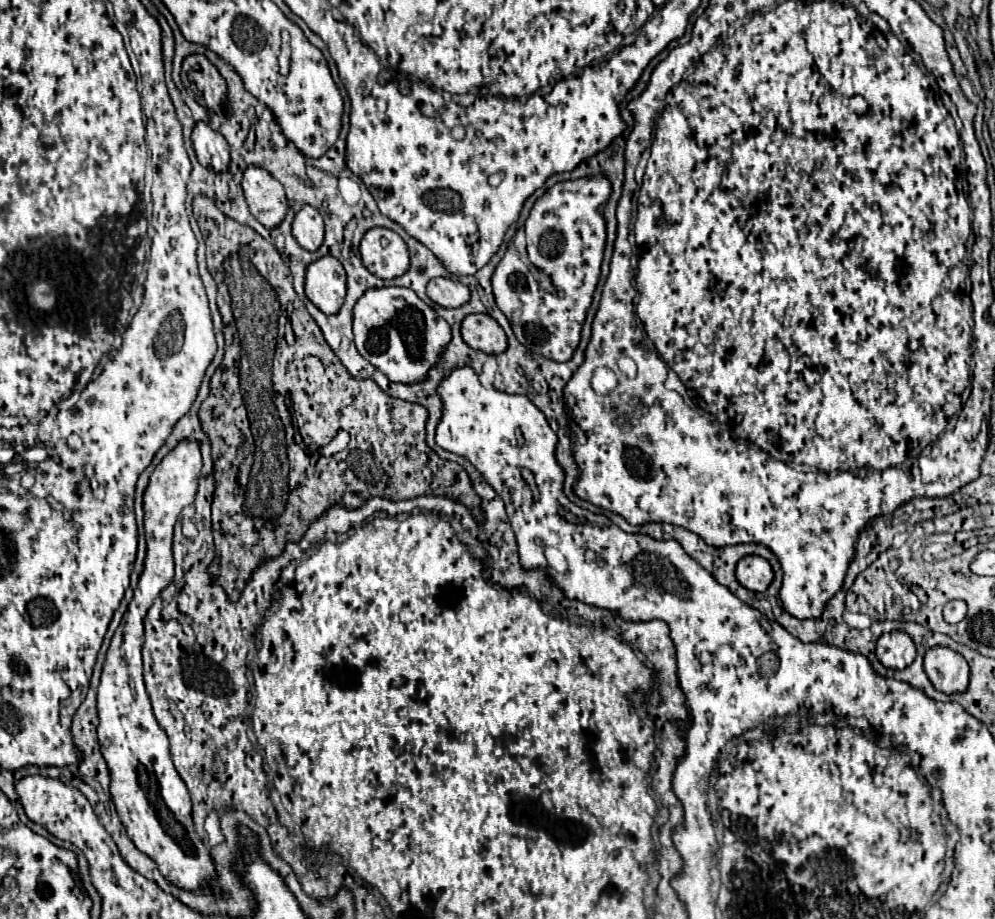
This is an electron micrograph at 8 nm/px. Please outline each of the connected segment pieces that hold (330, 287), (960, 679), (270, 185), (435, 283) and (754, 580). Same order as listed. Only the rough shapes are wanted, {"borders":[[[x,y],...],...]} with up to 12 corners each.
{"borders":[[[324,256],[308,266],[306,296],[336,314],[346,296],[346,272]],[[930,648],[928,680],[938,692],[964,692],[968,662],[950,648]],[[250,166],[242,188],[252,216],[266,228],[282,224],[282,184]],[[434,278],[426,286],[432,302],[460,308],[470,290],[458,280]],[[746,556],[736,578],[752,592],[764,592],[774,574],[764,558]]]}

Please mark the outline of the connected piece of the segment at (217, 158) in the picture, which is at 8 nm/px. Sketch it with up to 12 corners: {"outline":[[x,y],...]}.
{"outline":[[198,122],[192,142],[202,166],[228,172],[230,146]]}

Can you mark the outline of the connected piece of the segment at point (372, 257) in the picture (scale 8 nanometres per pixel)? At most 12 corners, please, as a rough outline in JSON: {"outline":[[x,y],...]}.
{"outline":[[372,228],[360,244],[364,266],[378,278],[410,268],[406,242]]}

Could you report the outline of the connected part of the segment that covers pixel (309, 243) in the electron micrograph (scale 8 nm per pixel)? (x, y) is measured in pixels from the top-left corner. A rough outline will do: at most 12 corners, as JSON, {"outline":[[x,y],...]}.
{"outline":[[304,206],[292,222],[292,234],[304,250],[324,240],[322,214]]}

